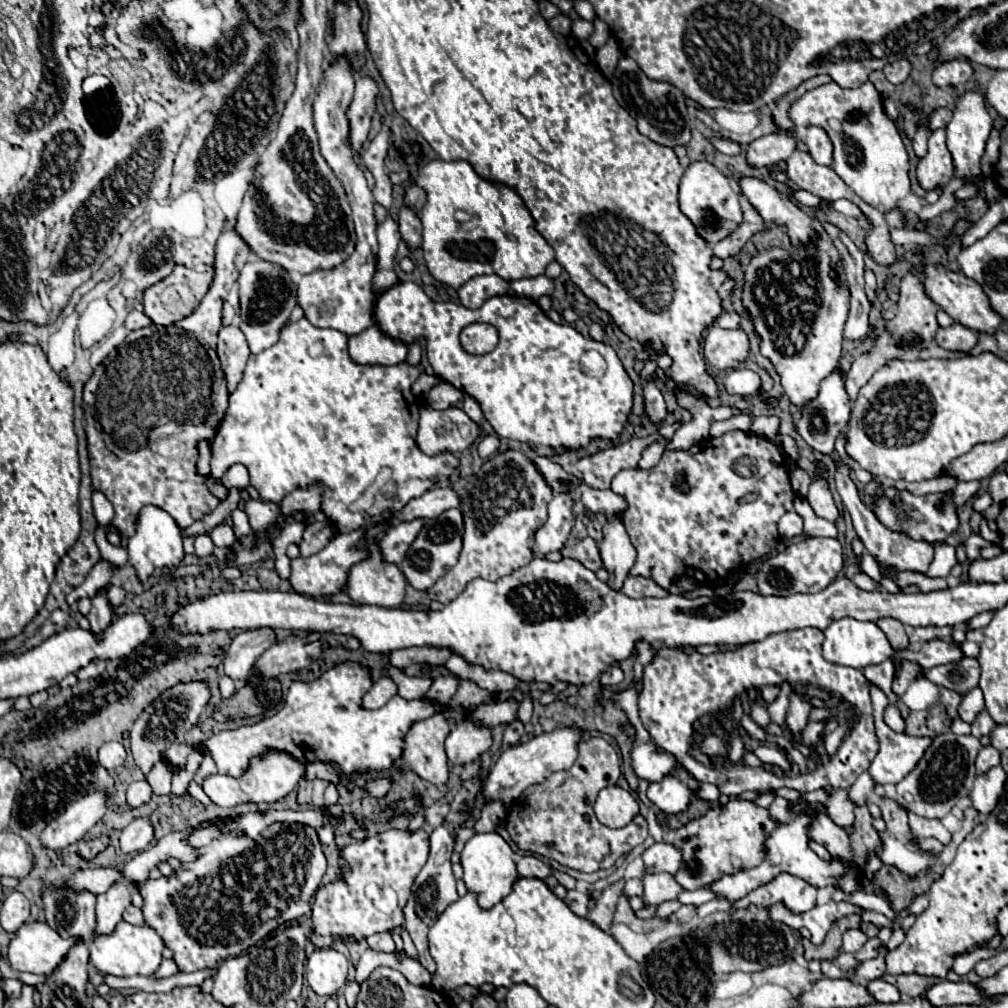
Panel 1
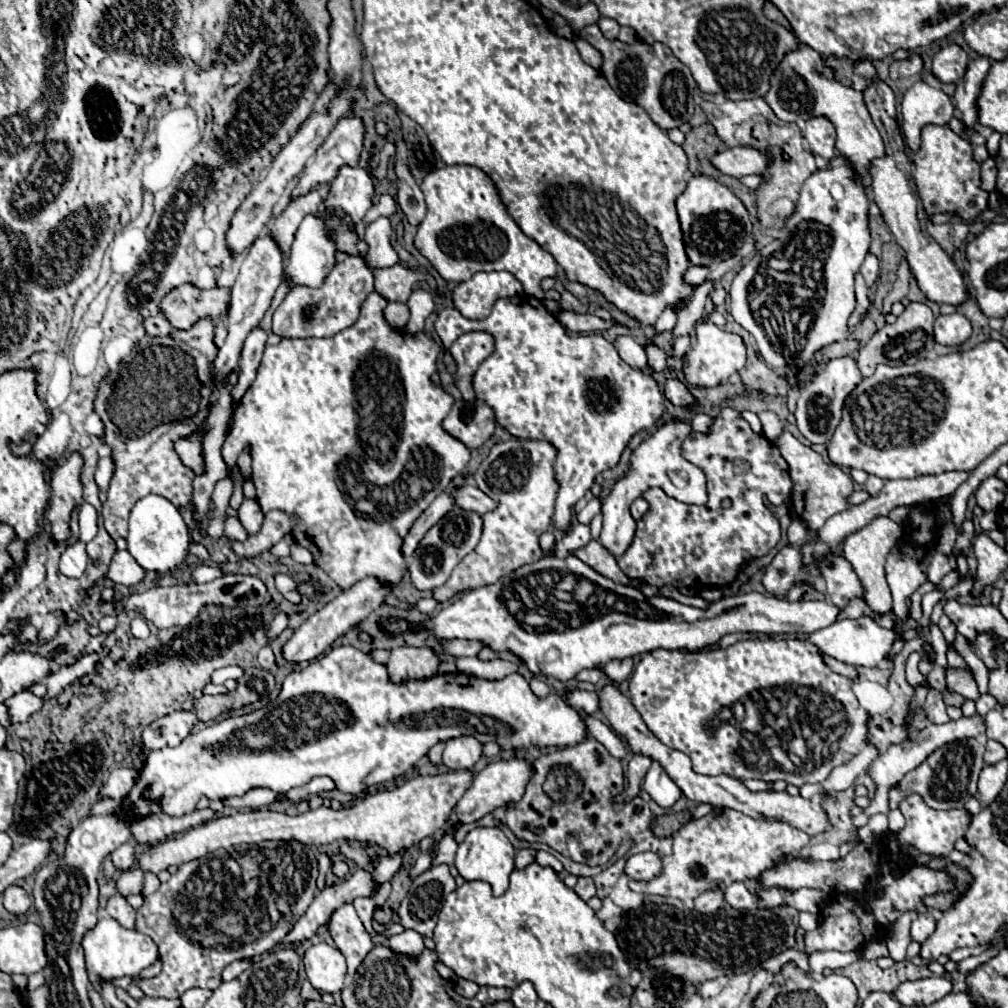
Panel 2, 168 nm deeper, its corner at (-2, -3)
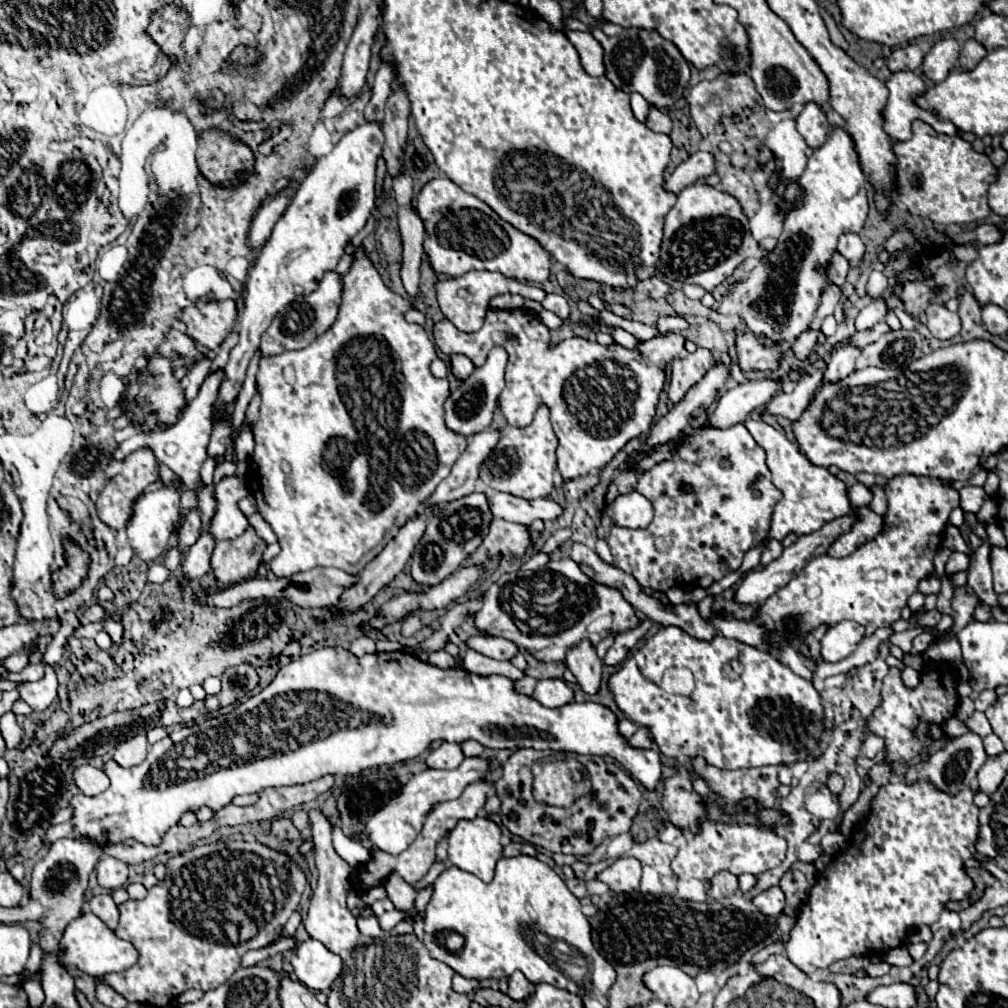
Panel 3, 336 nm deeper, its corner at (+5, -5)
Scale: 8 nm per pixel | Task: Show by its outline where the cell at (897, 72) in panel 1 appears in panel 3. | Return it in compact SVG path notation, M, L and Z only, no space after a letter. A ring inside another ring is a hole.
M907 44L901 48L895 48L891 56L887 58L887 66L891 72L899 70L917 70L923 62L923 52L917 44Z

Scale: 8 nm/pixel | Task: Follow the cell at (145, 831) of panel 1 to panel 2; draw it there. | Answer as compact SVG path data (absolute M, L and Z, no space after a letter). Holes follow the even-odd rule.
M128 842L128 844L122 844L120 848L116 848L116 852L112 852L112 862L118 870L128 870L134 866L136 862L136 852L134 852L134 846Z

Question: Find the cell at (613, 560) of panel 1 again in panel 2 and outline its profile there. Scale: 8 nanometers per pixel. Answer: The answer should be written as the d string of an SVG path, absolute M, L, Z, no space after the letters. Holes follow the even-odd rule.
M668 422L654 436L644 440L638 450L632 452L632 468L626 478L618 480L606 502L602 504L602 514L604 514L604 528L600 534L600 544L614 556L620 558L626 550L628 544L632 544L632 536L636 532L636 522L630 516L630 504L642 496L644 490L652 486L660 486L668 496L684 502L684 504L704 504L706 502L706 476L700 468L690 464L688 460L682 458L680 454L680 444L686 436L690 436L690 426L686 422Z

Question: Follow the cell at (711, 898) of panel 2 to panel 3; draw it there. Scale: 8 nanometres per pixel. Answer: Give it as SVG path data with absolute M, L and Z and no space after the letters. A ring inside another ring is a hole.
M723 870L721 874L715 874L711 880L711 896L715 900L725 900L729 896L733 896L739 888L739 880L735 874L729 874L727 870Z

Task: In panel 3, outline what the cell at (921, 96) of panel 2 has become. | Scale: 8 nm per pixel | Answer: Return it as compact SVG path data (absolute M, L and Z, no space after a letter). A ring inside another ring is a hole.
M893 72L885 86L889 88L889 98L883 110L883 130L893 140L909 140L911 138L911 122L923 120L929 122L939 134L955 136L957 128L951 122L939 120L933 112L919 108L913 100L917 94L925 90L923 80L913 72Z

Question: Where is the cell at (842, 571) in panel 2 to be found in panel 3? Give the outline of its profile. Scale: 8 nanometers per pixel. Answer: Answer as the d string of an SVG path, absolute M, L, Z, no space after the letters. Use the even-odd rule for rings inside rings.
M905 474L887 480L885 496L887 496L887 512L883 514L883 530L873 540L861 544L853 554L845 558L833 558L827 554L813 558L787 586L777 590L759 606L757 616L769 616L775 624L771 632L785 636L787 622L793 622L795 628L793 638L803 638L811 634L819 624L835 626L841 620L853 620L865 626L865 636L871 636L877 628L891 626L895 620L901 618L901 610L907 606L907 598L917 590L919 580L935 572L933 556L941 544L941 534L943 528L947 526L951 510L959 506L959 492L949 486L943 486L935 478Z

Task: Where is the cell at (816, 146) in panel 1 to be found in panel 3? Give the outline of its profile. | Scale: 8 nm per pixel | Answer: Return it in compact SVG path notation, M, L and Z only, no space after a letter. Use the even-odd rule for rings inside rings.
M807 102L795 122L797 122L799 134L807 140L811 148L819 148L825 142L829 128L831 128L827 114L815 102Z

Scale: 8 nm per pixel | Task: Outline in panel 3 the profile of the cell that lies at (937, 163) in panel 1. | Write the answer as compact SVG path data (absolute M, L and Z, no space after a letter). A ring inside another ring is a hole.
M915 120L913 138L907 142L893 142L893 152L897 158L897 198L905 204L909 214L929 218L943 226L971 224L989 216L987 190L997 180L997 168L987 154L975 152L961 136L939 134L927 122Z

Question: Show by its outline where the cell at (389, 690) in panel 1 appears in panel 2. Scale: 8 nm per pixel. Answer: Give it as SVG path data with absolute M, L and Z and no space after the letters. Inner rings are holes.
M402 646L390 652L386 668L392 684L402 684L404 680L426 680L438 674L438 656L430 648Z

